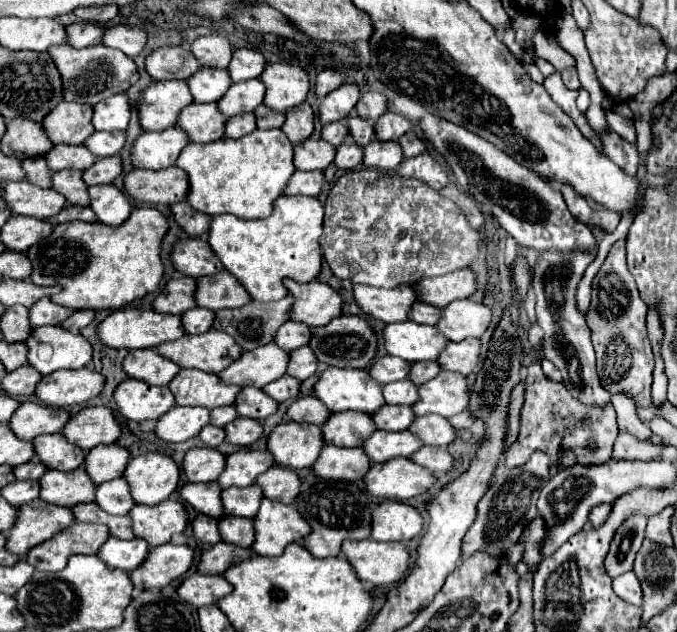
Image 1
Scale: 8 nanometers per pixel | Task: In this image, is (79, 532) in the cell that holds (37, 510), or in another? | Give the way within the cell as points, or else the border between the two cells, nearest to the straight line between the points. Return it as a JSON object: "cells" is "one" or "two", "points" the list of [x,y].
{"cells":"two","points":[[25,558],[30,549],[52,538],[56,533],[69,527],[75,521]]}

